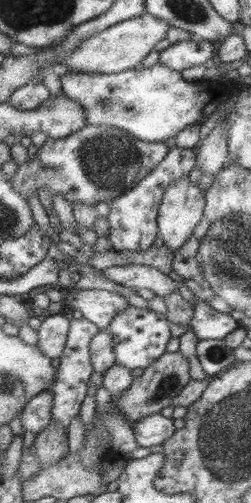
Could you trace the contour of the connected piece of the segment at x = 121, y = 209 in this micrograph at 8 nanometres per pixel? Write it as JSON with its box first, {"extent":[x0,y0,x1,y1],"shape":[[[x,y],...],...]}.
{"extent":[106,148,195,252],"shape":[[[169,148],[166,156],[146,176],[139,180],[134,188],[128,189],[122,196],[112,199],[108,205],[110,211],[106,216],[108,229],[106,239],[114,251],[128,250],[140,252],[152,247],[157,236],[157,209],[164,189],[172,182],[187,176],[195,167],[195,154],[190,148]]]}

